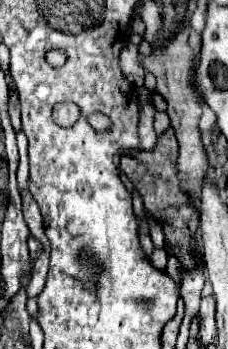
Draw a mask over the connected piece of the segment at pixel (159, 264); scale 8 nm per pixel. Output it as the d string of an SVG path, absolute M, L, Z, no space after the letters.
M155 249L155 251L151 253L149 261L151 261L153 267L157 267L159 271L163 271L163 269L167 267L167 251L165 251L165 249Z

